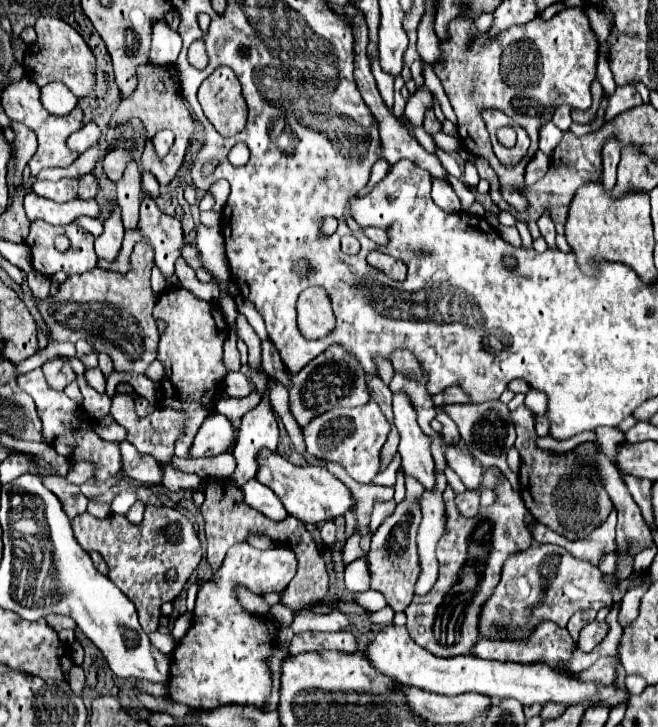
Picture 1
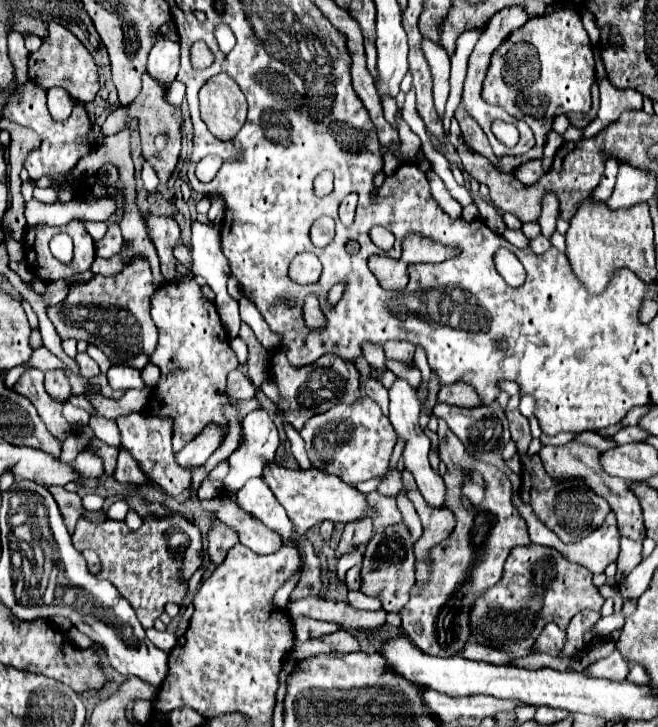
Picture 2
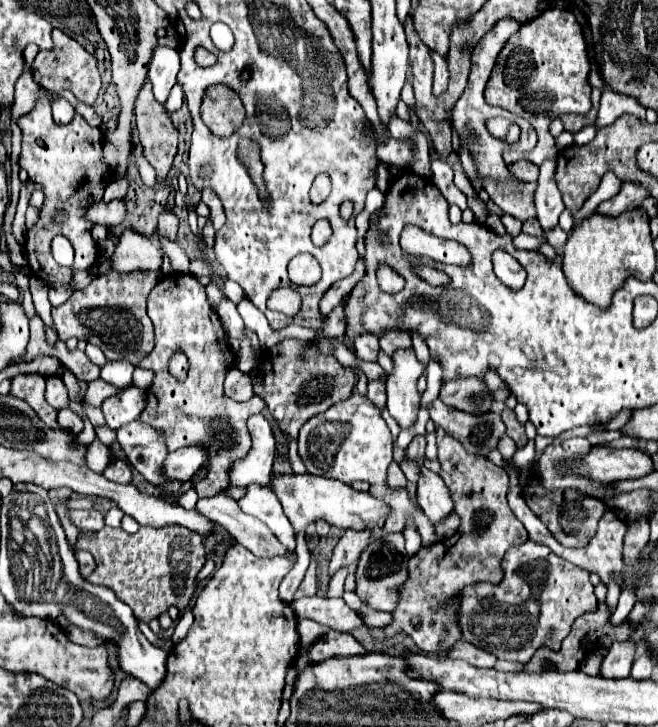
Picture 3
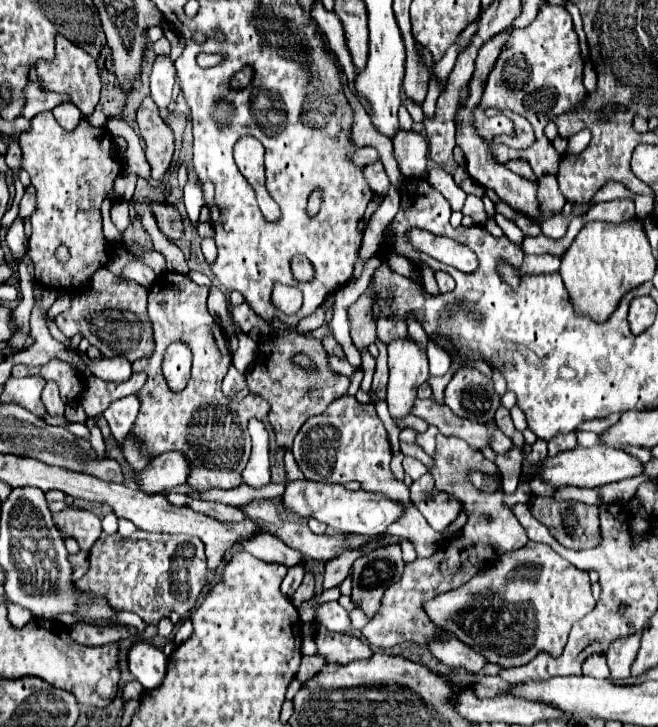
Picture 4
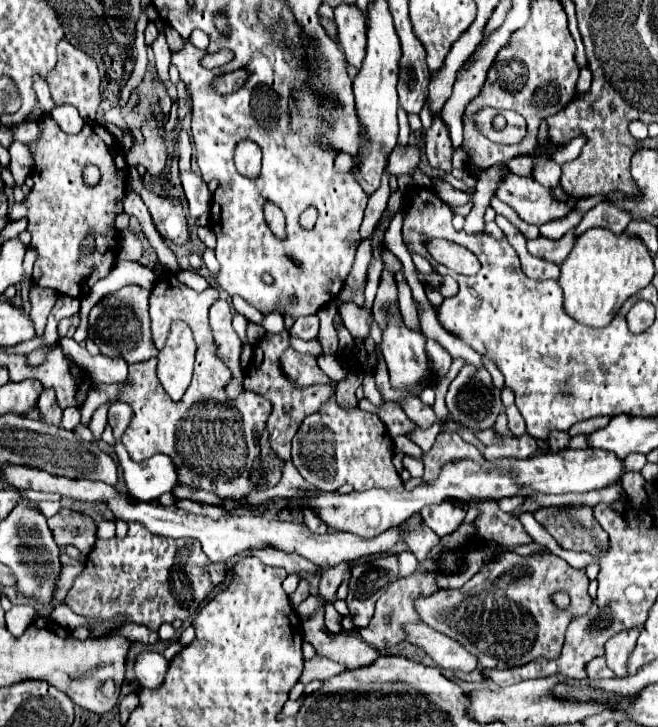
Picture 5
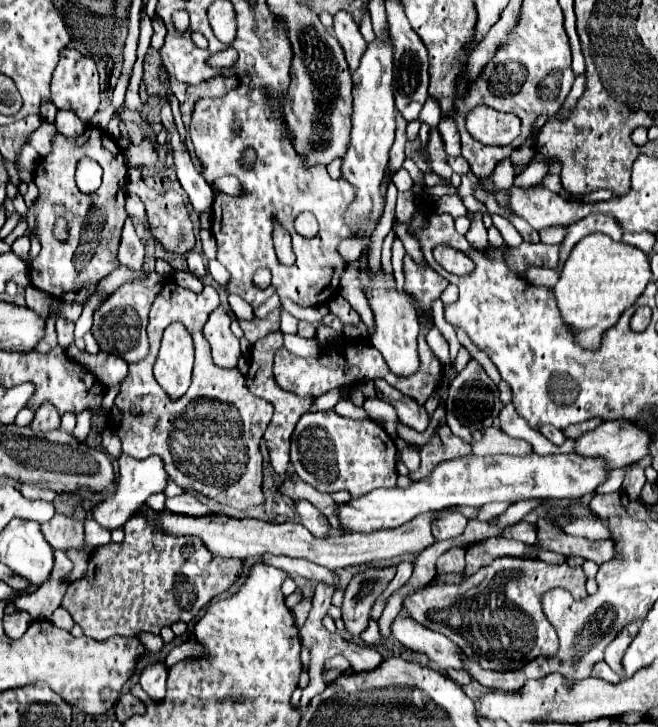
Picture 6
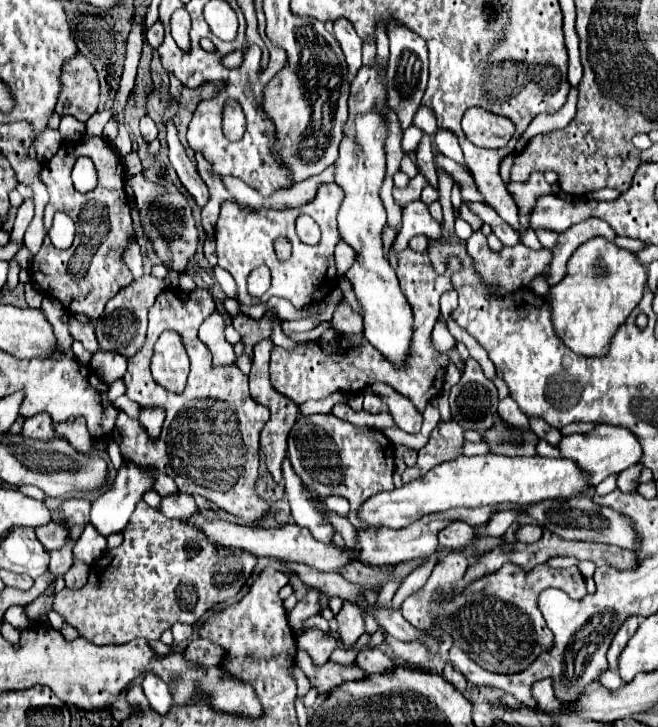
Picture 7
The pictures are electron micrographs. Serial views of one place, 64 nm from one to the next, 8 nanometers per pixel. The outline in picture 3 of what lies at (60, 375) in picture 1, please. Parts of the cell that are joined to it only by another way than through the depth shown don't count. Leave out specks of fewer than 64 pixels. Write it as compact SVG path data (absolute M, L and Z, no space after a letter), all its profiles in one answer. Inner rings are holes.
M46 376L46 400L56 410L62 410L70 404L68 388L64 386L60 376Z

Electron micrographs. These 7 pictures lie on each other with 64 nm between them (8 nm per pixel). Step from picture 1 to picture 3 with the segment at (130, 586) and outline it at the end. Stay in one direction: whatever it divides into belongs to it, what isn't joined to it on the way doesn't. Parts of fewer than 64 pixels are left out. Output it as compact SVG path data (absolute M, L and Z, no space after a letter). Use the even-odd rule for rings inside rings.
M104 526L98 532L80 532L74 550L88 550L96 558L98 566L88 576L88 582L110 586L134 610L134 616L146 624L172 604L188 606L194 594L194 578L206 562L202 536L180 526L140 528L136 534Z

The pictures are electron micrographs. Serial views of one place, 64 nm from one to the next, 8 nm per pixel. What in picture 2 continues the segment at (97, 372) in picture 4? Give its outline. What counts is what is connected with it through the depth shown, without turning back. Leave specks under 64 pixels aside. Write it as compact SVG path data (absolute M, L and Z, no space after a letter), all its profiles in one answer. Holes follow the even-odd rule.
M112 366L108 370L108 384L114 388L114 390L120 390L120 388L140 388L140 390L146 390L146 384L140 376L140 372L136 368L128 368L128 366Z

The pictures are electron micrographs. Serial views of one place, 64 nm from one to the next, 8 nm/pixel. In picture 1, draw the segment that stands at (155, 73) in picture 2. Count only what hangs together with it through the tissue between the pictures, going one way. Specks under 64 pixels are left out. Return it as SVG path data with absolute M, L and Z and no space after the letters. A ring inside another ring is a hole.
M166 20L152 24L152 50L150 50L152 64L160 66L174 64L180 48L182 48L182 38L178 30L174 30Z

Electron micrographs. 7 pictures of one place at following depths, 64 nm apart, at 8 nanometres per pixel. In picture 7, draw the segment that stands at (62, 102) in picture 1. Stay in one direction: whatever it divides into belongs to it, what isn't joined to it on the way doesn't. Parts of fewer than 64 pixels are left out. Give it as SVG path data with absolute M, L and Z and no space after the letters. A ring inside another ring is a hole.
M62 116L58 130L60 130L64 142L80 142L86 132L86 126L82 122L78 122L74 116Z

